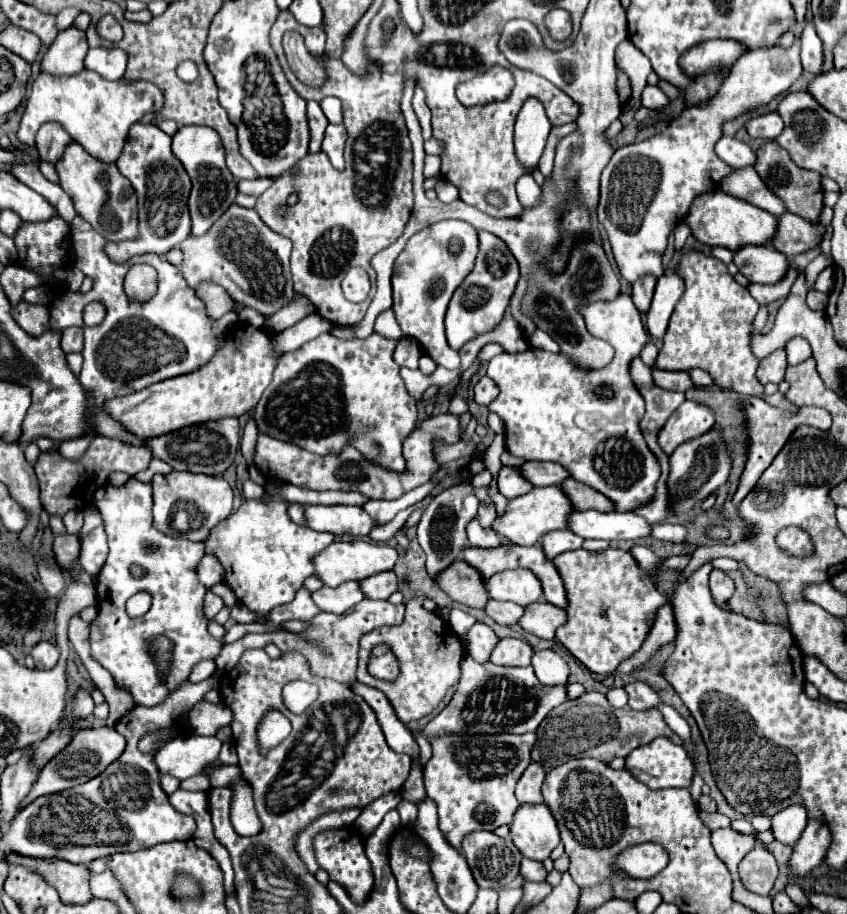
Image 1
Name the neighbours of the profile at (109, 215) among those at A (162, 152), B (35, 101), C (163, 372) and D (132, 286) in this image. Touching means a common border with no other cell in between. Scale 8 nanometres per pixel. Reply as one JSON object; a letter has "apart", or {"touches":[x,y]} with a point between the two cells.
{"A":{"touches":[137,208]},"B":{"touches":[92,155]},"C":{"touches":[99,234]},"D":"apart"}

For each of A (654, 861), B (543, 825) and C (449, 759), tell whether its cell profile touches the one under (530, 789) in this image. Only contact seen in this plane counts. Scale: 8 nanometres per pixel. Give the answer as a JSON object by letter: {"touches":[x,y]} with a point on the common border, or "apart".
{"A":"apart","B":{"touches":[531,804]},"C":{"touches":[517,782]}}

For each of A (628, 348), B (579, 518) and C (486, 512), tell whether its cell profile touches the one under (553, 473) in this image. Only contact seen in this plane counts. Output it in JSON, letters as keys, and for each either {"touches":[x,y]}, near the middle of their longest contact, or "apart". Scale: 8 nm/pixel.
{"A":{"touches":[549,461]},"B":"apart","C":"apart"}

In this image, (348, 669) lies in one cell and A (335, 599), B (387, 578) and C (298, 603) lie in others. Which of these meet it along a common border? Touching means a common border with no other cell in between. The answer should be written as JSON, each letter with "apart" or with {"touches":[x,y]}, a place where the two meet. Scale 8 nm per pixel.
{"A":{"touches":[342,612]},"B":{"touches":[375,599]},"C":{"touches":[312,617]}}

